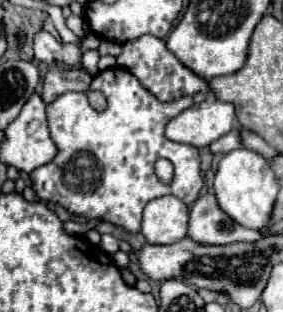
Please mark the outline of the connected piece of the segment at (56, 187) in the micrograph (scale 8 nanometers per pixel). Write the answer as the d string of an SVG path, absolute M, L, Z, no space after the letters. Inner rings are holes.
M110 67L94 75L90 89L106 95L106 111L94 111L88 105L86 93L76 91L60 95L46 107L50 137L58 147L58 155L48 165L32 171L30 177L36 195L44 201L60 203L74 215L102 219L130 233L140 233L142 209L156 197L174 195L186 205L194 203L204 187L200 153L196 147L174 143L164 135L168 121L194 103L192 97L162 103L132 73L120 67ZM160 157L174 165L172 183L162 183L154 173L154 163Z

